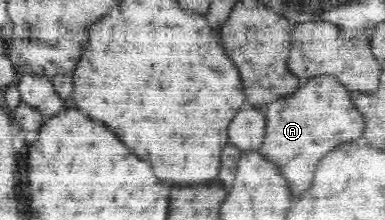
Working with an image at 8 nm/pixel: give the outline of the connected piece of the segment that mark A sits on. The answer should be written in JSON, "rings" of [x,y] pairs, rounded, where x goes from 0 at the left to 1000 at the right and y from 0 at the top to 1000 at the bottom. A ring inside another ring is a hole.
{"rings":[[[834,345],[808,355],[751,445],[730,445],[694,482],[694,609],[673,691],[699,736],[725,755],[730,791],[756,836],[761,909],[777,900],[771,882],[792,873],[808,845],[823,736],[855,682],[891,645],[938,627],[945,605],[948,532],[917,482],[909,414],[868,345]]]}

